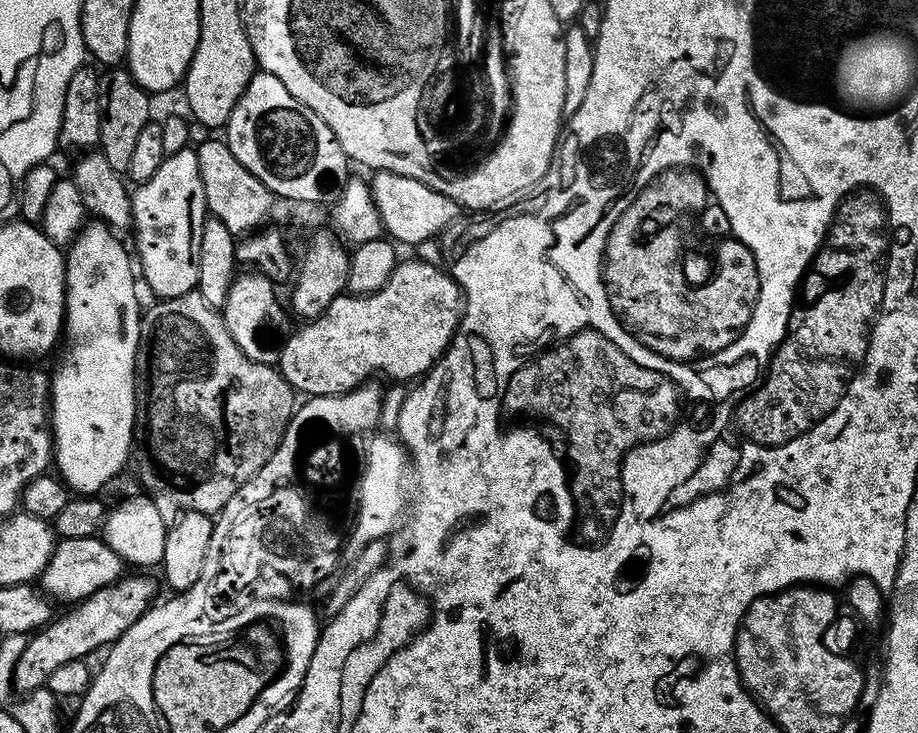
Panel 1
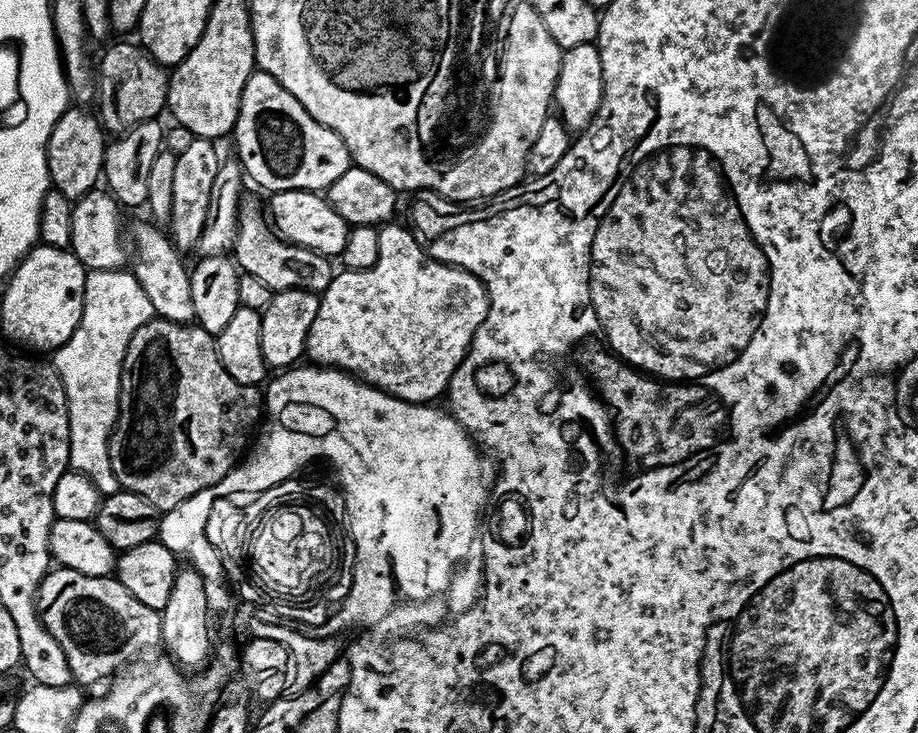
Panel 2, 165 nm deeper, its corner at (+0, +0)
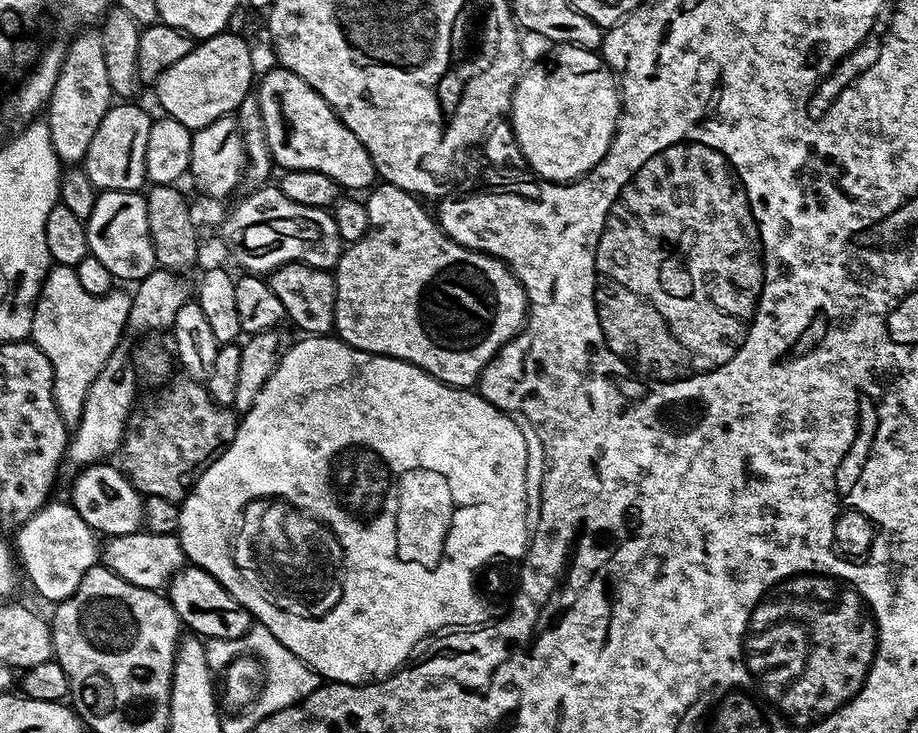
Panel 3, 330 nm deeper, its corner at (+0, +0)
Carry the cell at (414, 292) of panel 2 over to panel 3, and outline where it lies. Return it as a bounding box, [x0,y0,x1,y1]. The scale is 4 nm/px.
[334,183,528,389]

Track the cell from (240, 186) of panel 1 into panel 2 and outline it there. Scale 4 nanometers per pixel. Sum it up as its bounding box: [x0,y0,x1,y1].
[234,199,334,294]

